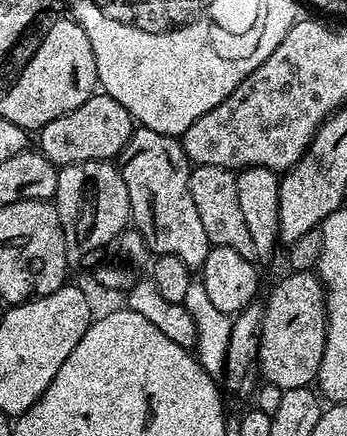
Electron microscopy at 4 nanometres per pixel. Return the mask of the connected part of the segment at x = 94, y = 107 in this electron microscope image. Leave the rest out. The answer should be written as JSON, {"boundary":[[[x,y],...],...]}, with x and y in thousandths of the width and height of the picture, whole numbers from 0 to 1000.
{"boundary":[[[274,216],[254,225],[254,234],[219,243],[219,252],[196,252],[196,261],[173,261],[173,271],[150,271],[150,280],[127,287],[107,305],[107,337],[121,356],[170,381],[268,367],[326,369],[329,356],[337,360],[375,323],[389,291],[386,268],[346,243],[346,234],[303,216]]]}

